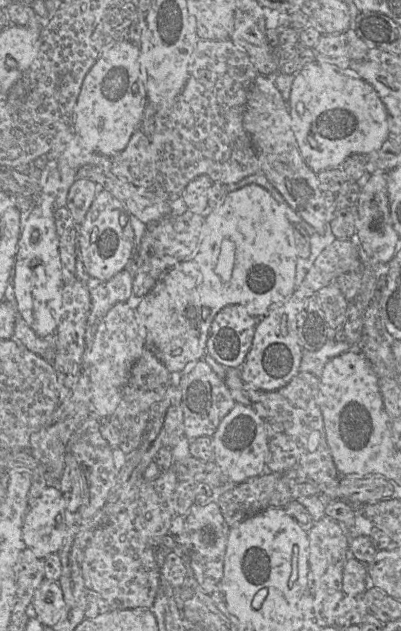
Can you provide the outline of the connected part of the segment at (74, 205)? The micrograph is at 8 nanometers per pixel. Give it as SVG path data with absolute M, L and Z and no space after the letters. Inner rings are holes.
M76 179L69 189L66 207L77 226L80 226L95 196L104 188L90 179Z

